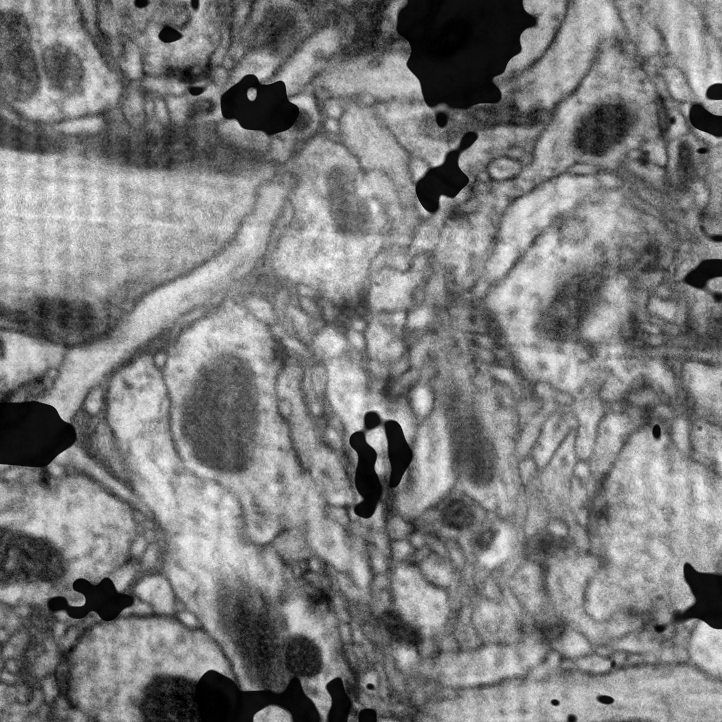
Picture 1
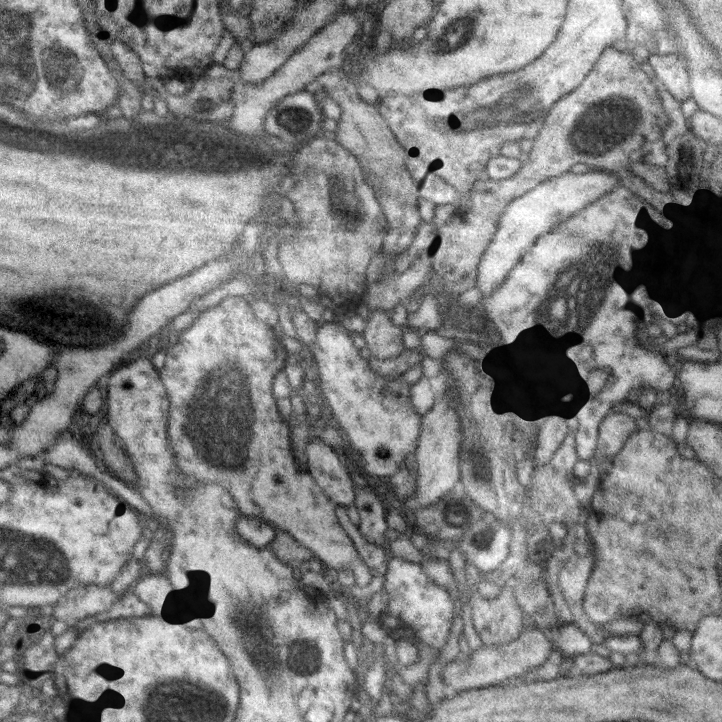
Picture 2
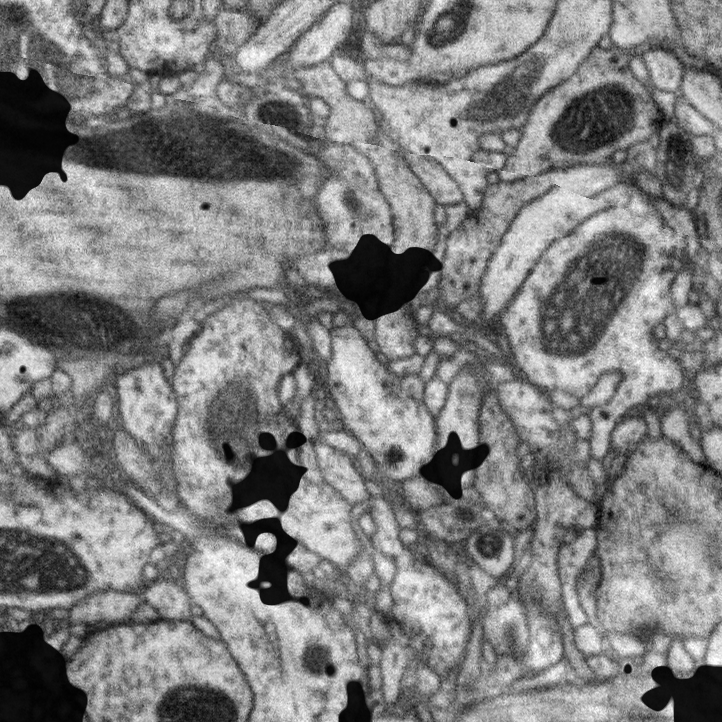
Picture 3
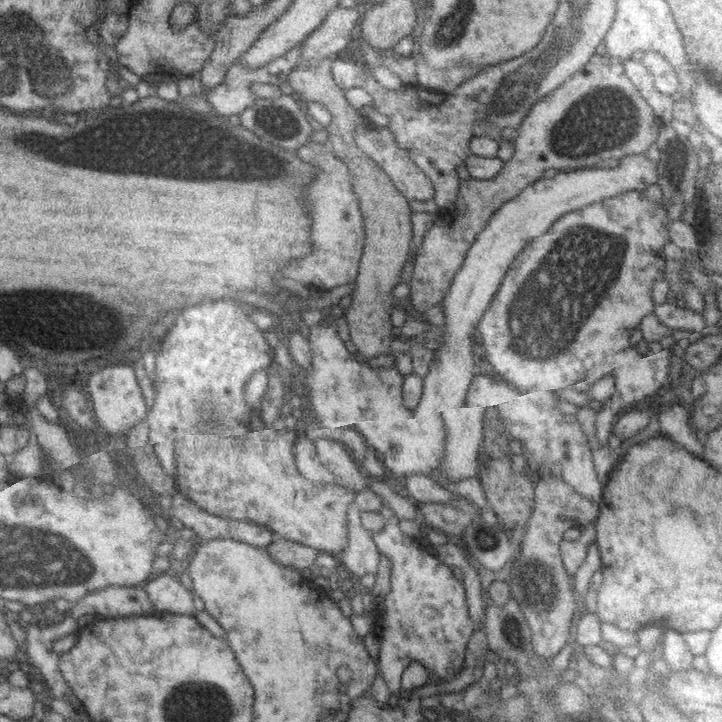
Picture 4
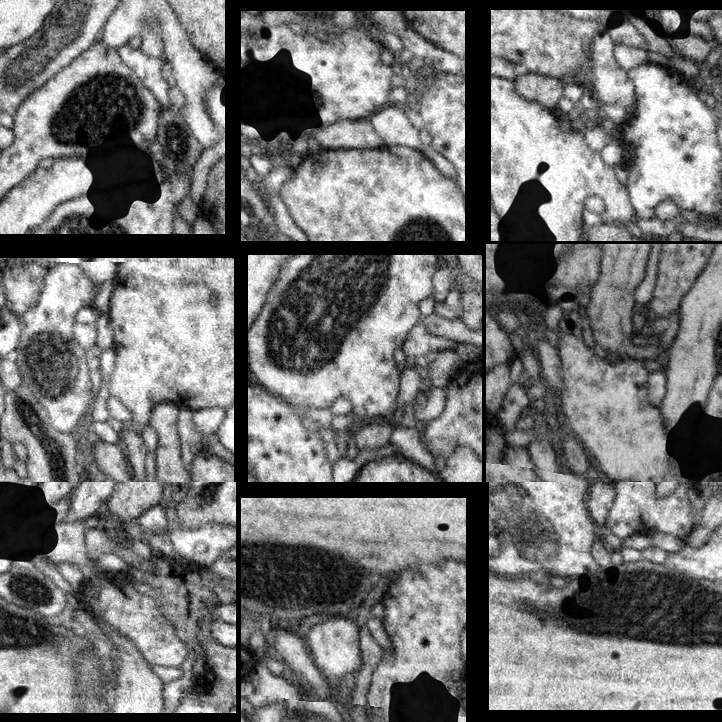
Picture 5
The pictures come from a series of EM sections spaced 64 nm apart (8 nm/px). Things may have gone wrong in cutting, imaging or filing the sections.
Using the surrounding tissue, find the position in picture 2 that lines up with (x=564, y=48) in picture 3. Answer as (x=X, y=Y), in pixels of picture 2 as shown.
(x=576, y=52)

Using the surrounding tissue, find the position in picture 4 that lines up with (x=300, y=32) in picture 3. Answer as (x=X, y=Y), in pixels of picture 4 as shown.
(x=299, y=39)

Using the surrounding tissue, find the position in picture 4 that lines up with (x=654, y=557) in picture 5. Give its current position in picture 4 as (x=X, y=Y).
(x=167, y=92)

